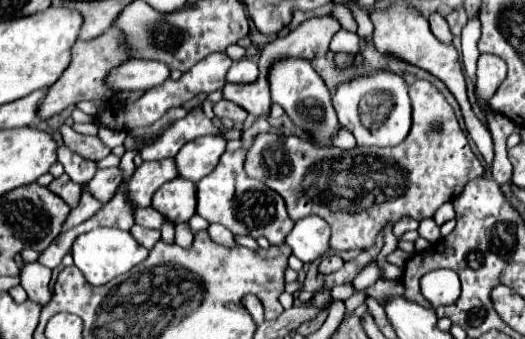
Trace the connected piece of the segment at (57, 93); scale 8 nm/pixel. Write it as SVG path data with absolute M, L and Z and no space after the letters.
M111 26L107 32L103 32L103 36L95 38L95 40L75 42L71 52L73 52L73 60L71 60L69 68L49 88L43 104L39 106L39 118L43 118L43 120L59 114L61 110L77 104L79 100L97 100L103 96L111 98L115 92L105 88L107 72L111 72L111 68L119 68L119 64L125 64L127 60L131 60L129 48L127 48L127 44L123 44L123 40L119 42L119 32L115 32L115 26Z

